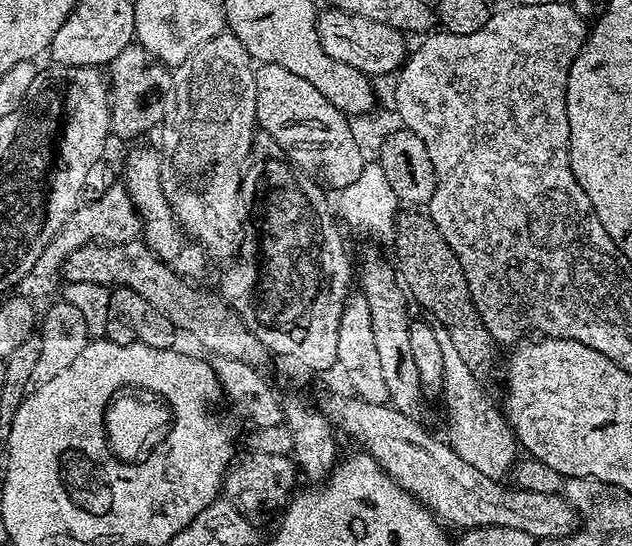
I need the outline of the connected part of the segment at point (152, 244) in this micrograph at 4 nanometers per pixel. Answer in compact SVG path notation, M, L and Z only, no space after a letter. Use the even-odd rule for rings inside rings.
M141 145L129 153L125 161L125 190L131 195L133 205L139 210L143 218L143 240L162 261L170 265L176 273L193 275L205 269L207 254L203 246L196 240L190 239L181 222L173 213L173 208L167 203L167 195L163 191L161 182L161 166L163 158L156 148L148 149Z

